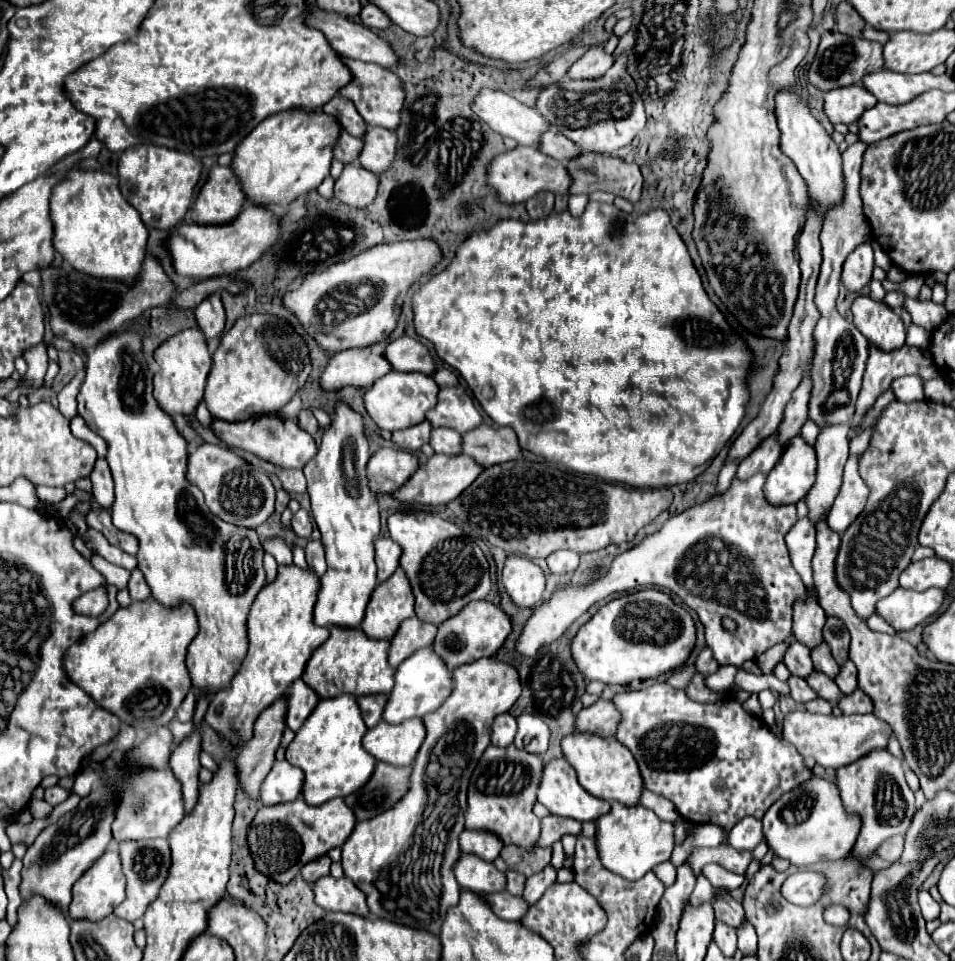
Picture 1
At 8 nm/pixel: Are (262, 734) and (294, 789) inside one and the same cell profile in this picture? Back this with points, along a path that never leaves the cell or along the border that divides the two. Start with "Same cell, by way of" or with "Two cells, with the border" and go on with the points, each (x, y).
Two cells, with the border (259, 799), (262, 782), (265, 780), (265, 777), (267, 777), (268, 772), (271, 770), (271, 767), (274, 765), (274, 762), (276, 760)

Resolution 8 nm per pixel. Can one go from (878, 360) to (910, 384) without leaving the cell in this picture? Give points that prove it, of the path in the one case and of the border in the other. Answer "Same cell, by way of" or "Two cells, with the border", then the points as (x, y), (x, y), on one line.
Two cells, with the border (890, 390), (891, 383), (895, 379), (898, 379), (899, 377), (904, 377), (905, 375), (920, 375), (924, 380)

